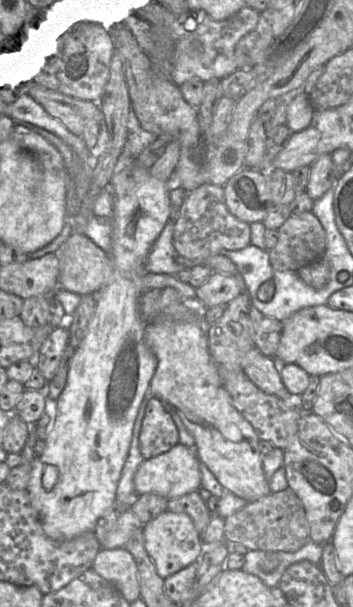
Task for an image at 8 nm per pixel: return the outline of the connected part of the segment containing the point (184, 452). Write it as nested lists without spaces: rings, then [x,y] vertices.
[[[180,442],[169,451],[150,459],[145,459],[134,476],[134,486],[139,495],[154,493],[167,499],[173,499],[187,493],[198,491],[201,487],[200,460],[195,448],[187,447]]]

